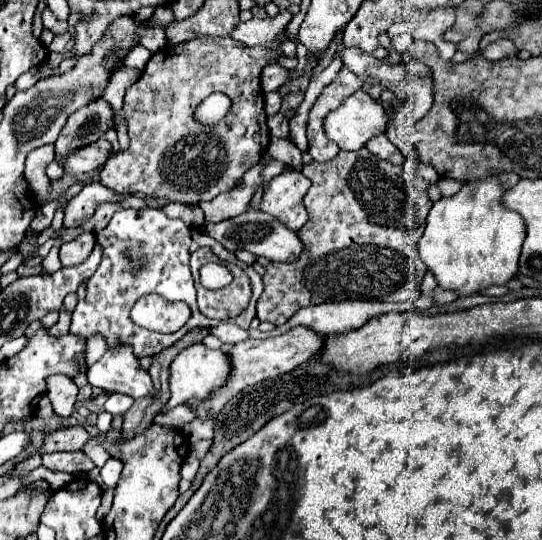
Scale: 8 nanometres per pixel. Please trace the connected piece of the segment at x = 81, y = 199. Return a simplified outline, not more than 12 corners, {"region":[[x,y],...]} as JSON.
{"region":[[102,183],[86,185],[70,199],[64,227],[80,227],[104,201],[130,195],[112,193]]}

